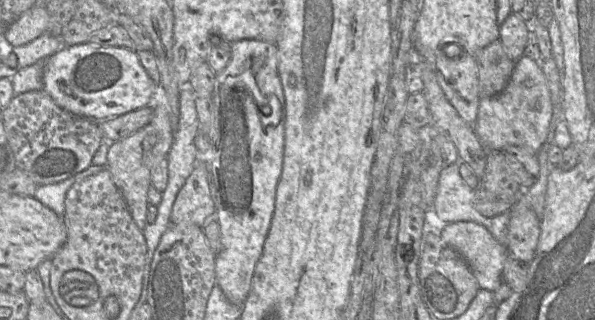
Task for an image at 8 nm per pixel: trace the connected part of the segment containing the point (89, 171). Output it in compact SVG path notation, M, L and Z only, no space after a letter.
M90 165L82 172L58 183L39 185L33 197L43 205L53 210L57 215L63 216L65 211L65 197L70 187L86 177L93 176L107 168L105 165Z

